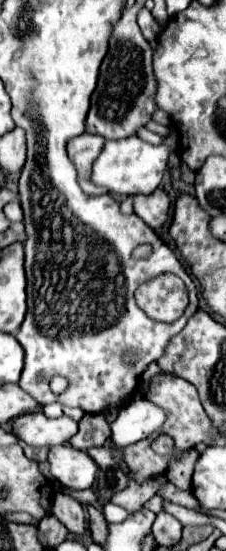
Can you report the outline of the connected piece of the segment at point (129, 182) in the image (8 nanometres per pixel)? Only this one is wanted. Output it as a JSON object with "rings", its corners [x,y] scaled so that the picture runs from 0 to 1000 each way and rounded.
{"rings":[[[757,230],[757,241],[721,249],[721,260],[695,267],[650,256],[624,256],[606,245],[518,252],[518,256],[473,256],[412,296],[403,332],[482,343],[482,350],[509,350],[509,354],[606,354],[606,350],[659,354],[704,339],[721,325],[739,310],[739,285],[765,274],[774,260],[783,260],[783,238],[765,230]]]}

